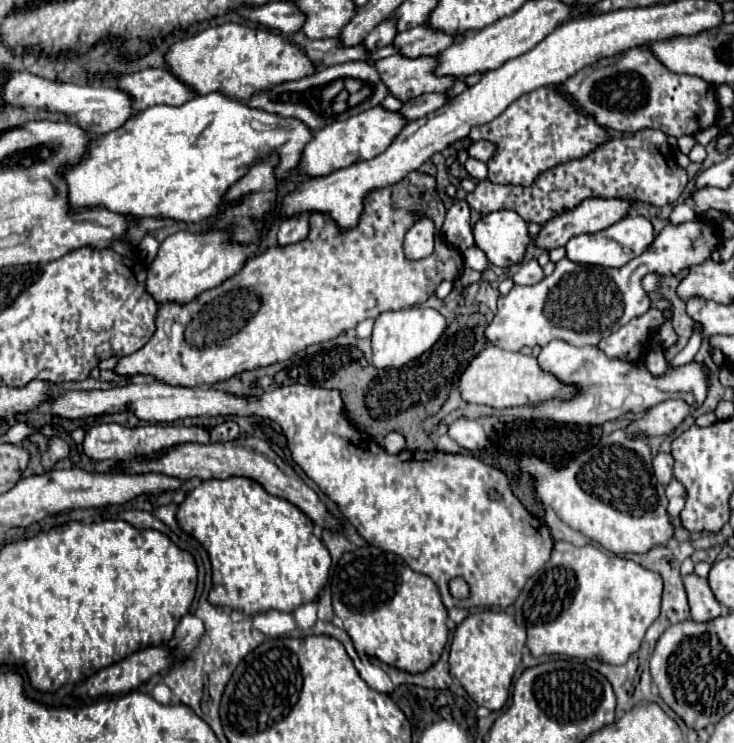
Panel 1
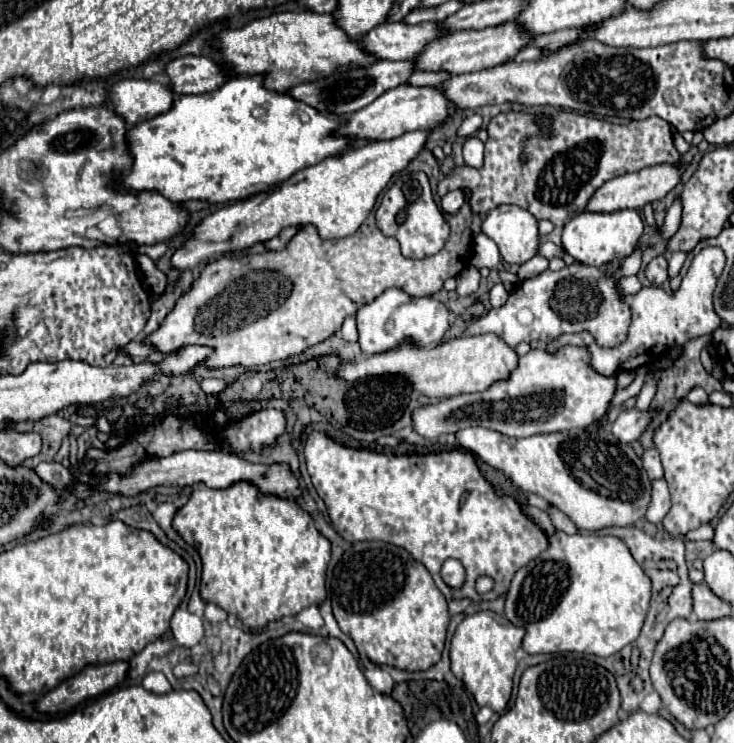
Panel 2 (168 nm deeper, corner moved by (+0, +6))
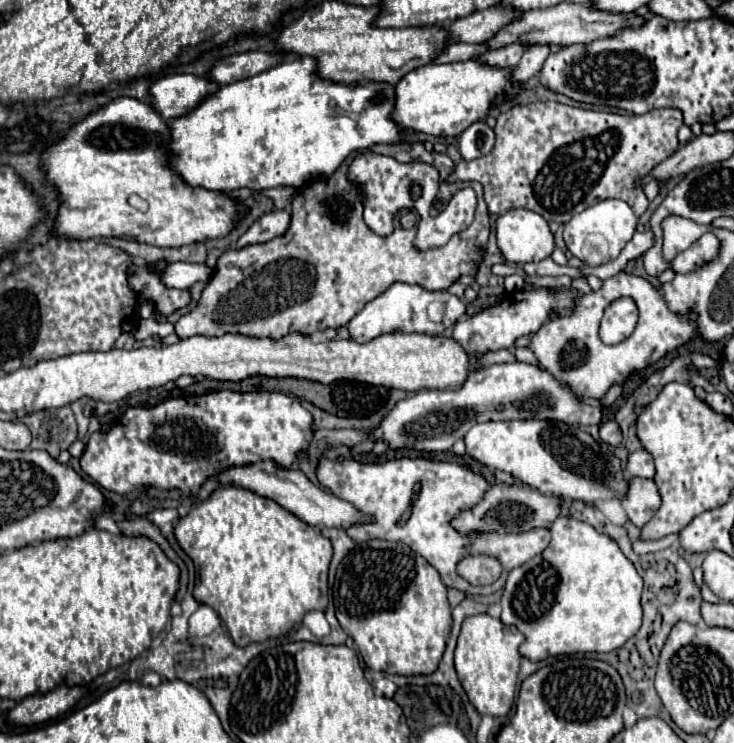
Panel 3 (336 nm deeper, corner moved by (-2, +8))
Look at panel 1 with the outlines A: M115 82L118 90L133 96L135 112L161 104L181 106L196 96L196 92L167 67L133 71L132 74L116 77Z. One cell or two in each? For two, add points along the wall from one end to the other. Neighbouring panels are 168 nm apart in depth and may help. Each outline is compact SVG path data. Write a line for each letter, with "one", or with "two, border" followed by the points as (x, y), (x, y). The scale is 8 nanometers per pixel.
A: one

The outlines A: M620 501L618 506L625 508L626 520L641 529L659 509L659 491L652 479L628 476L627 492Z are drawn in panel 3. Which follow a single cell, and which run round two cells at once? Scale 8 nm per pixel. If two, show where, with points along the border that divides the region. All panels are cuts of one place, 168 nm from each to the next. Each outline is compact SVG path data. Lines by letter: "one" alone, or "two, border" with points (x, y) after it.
A: one

